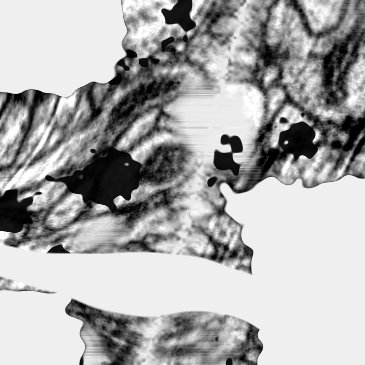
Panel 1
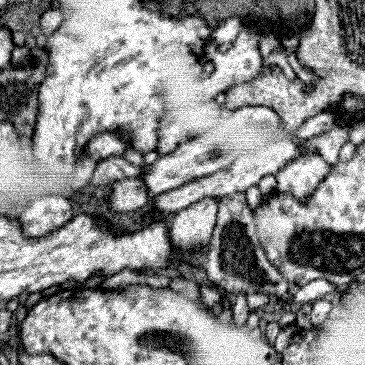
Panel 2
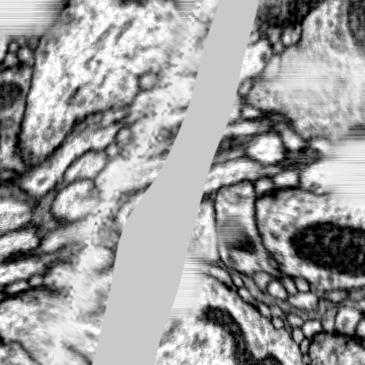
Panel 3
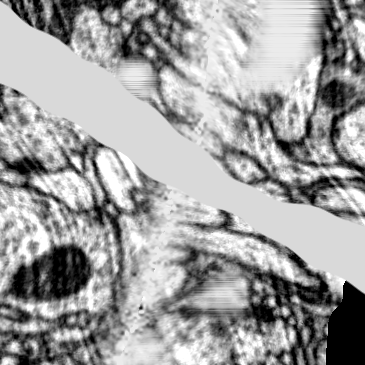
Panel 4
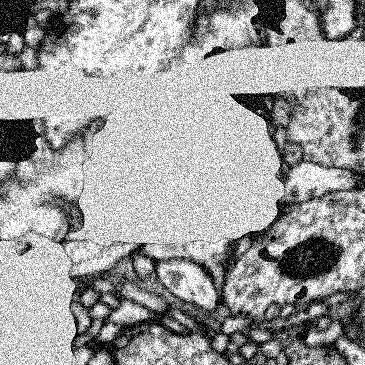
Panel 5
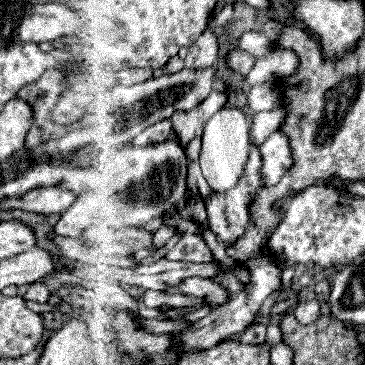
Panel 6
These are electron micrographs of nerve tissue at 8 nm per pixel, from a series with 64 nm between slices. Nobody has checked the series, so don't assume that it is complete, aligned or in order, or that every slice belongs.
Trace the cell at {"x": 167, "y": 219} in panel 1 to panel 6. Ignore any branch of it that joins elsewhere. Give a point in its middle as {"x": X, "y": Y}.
{"x": 124, "y": 242}

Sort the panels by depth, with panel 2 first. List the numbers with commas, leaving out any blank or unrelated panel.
2, 3, 4, 5, 1, 6

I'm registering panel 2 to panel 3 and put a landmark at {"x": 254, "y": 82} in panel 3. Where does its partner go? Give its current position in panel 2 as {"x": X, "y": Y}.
{"x": 235, "y": 87}

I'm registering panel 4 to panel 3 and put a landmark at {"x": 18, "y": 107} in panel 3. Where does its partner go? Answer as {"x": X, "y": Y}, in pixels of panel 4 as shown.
{"x": 322, "y": 109}

